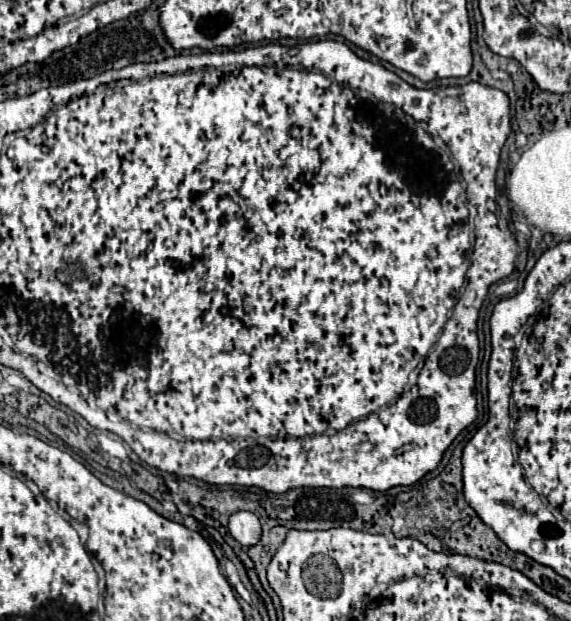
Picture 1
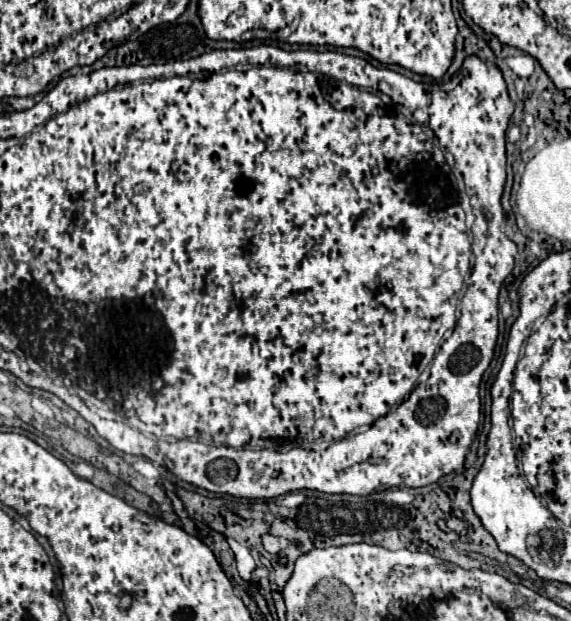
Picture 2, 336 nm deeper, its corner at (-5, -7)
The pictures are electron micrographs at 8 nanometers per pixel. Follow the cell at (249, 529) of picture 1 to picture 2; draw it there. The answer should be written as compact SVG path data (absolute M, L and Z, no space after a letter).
M266 533L266 535L262 535L262 545L264 545L264 549L268 551L268 553L272 553L272 555L276 555L276 553L280 553L280 539L276 537L276 535L270 535L270 533Z

